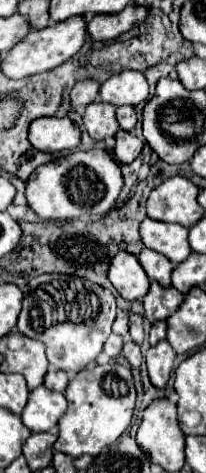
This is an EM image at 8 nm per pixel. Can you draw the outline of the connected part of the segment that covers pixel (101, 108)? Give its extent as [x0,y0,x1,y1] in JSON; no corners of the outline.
[84,101,120,141]

